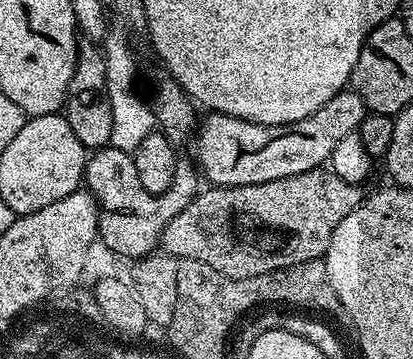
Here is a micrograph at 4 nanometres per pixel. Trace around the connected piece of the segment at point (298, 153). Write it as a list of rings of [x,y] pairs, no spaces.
[[[343,90],[332,94],[332,98],[328,98],[320,110],[308,114],[308,118],[300,118],[300,122],[291,124],[257,124],[223,112],[210,112],[203,115],[197,125],[192,140],[193,159],[201,175],[205,179],[207,176],[209,183],[219,188],[252,186],[276,178],[288,178],[292,174],[304,174],[323,167],[332,150],[336,150],[336,142],[340,142],[344,134],[358,131],[367,111],[358,92]]]

